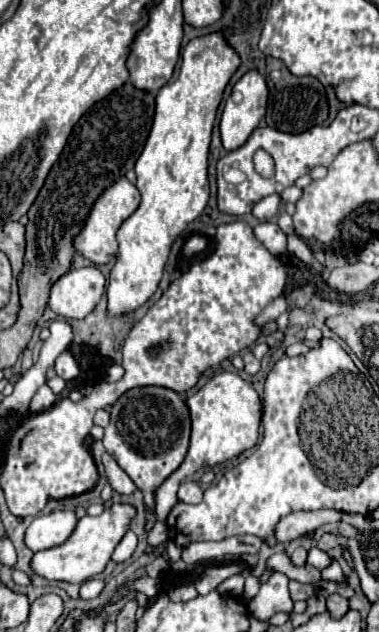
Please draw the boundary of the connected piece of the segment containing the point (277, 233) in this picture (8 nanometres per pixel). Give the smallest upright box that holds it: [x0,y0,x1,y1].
[253,222,287,254]

